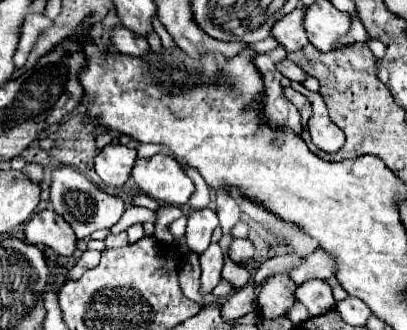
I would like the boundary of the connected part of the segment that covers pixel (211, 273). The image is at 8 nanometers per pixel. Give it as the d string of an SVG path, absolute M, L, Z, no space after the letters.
M211 244L201 256L201 292L209 294L219 282L221 282L221 270L223 270L223 252L219 244Z

